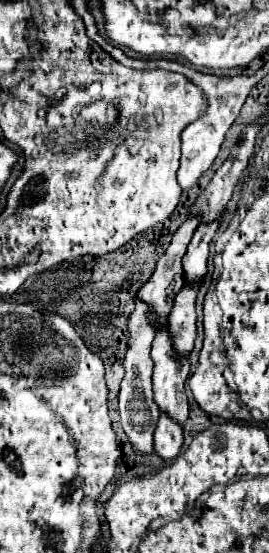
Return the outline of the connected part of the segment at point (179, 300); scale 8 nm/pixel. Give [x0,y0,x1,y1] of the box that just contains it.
[169,285,197,355]

